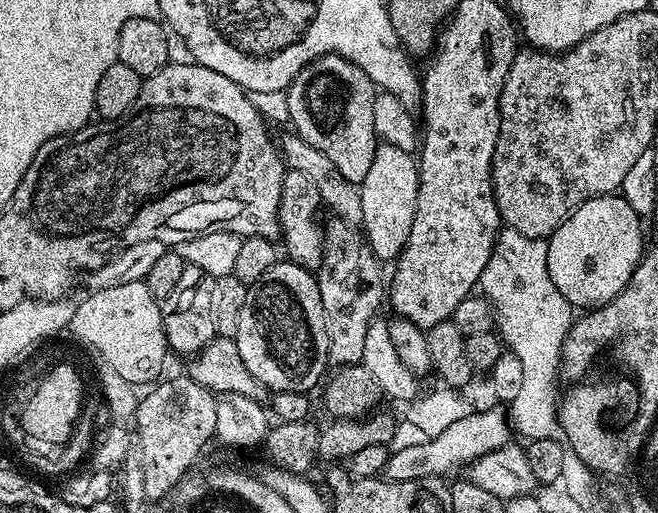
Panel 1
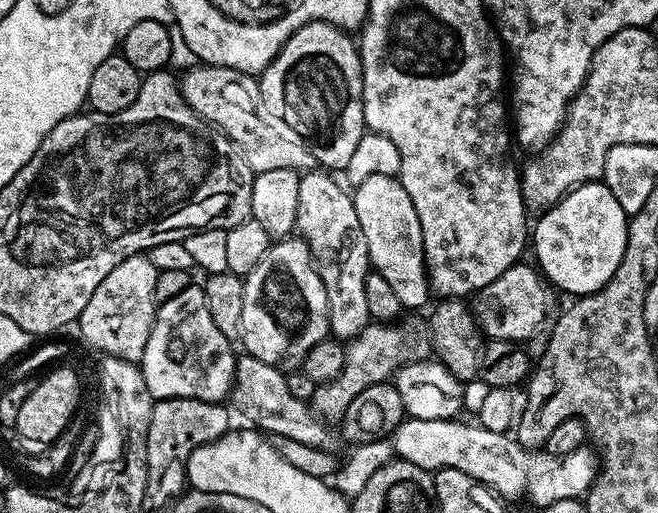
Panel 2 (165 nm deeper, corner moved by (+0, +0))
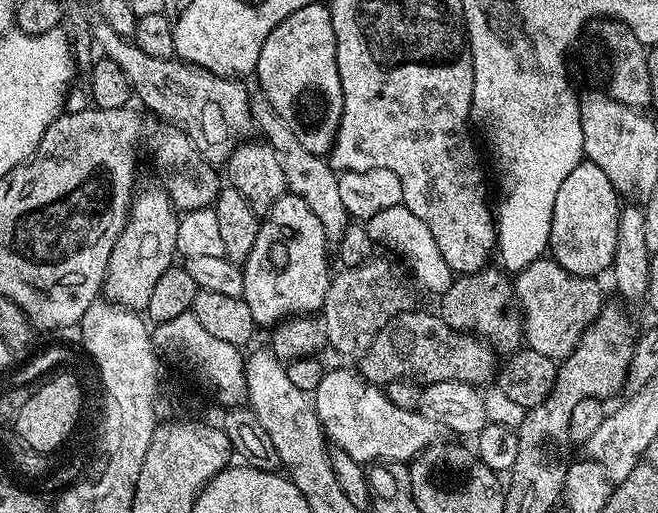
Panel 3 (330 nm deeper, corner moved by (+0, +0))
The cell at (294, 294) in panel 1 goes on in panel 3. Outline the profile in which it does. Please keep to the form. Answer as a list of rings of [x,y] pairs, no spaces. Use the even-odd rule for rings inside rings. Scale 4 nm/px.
[[[291,194],[280,196],[278,202],[274,202],[272,209],[261,219],[258,238],[254,238],[254,250],[250,250],[250,258],[246,258],[246,262],[242,266],[244,269],[244,295],[242,299],[246,302],[246,306],[250,306],[250,314],[254,314],[254,322],[257,326],[264,326],[264,324],[268,324],[267,326],[275,326],[279,324],[281,320],[287,320],[289,316],[316,314],[323,309],[330,279],[330,271],[328,272],[328,254],[330,258],[330,245],[326,234],[322,230],[322,222],[318,222],[318,217],[315,216],[314,210],[310,210],[310,206],[306,206],[306,202],[302,198]]]

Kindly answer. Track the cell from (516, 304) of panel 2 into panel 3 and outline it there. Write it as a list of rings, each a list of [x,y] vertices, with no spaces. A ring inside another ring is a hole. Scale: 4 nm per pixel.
[[[541,258],[515,273],[516,297],[524,318],[524,344],[557,362],[565,360],[578,346],[584,331],[606,307],[599,279],[570,274],[558,261]]]

